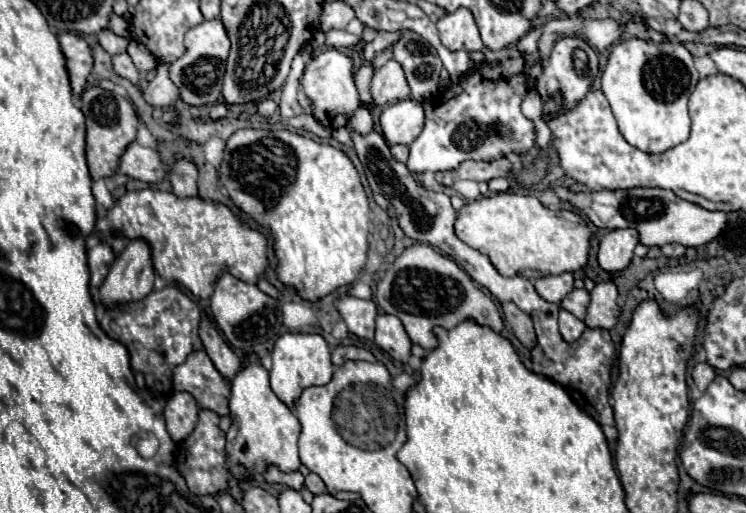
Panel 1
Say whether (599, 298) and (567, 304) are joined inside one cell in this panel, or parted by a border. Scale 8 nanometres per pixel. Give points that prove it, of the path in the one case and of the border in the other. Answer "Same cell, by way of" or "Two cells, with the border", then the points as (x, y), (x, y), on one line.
Two cells, with the border (583, 320), (585, 319), (586, 311), (590, 302), (590, 293)

